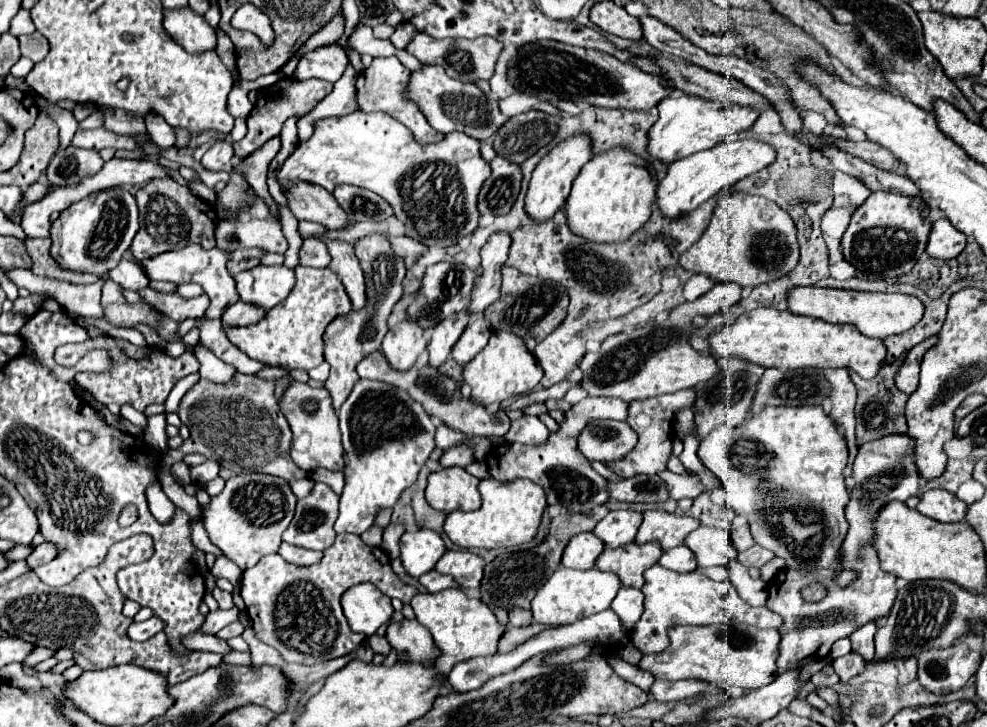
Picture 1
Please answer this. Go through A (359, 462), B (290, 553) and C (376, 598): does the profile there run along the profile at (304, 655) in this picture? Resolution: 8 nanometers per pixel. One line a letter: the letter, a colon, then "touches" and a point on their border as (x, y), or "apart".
A: touches (347, 532)
B: touches (299, 565)
C: touches (348, 590)

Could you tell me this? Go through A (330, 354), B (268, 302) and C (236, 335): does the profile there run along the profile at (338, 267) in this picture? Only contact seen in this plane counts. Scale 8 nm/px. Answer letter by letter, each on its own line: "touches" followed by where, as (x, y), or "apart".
A: touches (363, 276)
B: apart
C: touches (342, 285)

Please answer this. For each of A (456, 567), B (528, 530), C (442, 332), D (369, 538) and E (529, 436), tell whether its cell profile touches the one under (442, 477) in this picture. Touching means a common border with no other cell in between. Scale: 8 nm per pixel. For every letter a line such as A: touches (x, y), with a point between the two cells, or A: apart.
A: apart
B: touches (475, 509)
C: apart
D: apart
E: apart

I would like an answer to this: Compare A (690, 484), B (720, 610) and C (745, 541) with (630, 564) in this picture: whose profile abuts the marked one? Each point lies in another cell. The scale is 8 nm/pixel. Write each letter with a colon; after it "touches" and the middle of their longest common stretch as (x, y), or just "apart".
A: apart
B: touches (643, 573)
C: apart

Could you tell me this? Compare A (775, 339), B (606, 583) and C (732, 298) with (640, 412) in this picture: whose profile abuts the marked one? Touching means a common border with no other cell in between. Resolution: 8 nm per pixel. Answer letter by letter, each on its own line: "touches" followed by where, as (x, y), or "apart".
A: apart
B: apart
C: touches (662, 394)

